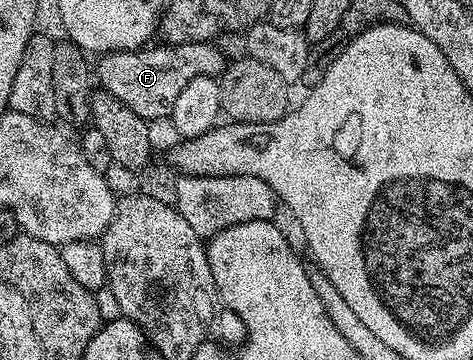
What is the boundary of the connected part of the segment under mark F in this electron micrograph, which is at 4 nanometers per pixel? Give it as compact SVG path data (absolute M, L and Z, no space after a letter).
M213 41L180 42L177 44L147 45L140 50L114 50L101 55L96 62L96 82L103 91L116 96L136 116L147 120L165 119L180 92L184 92L188 80L196 76L213 78L224 69L222 54Z

